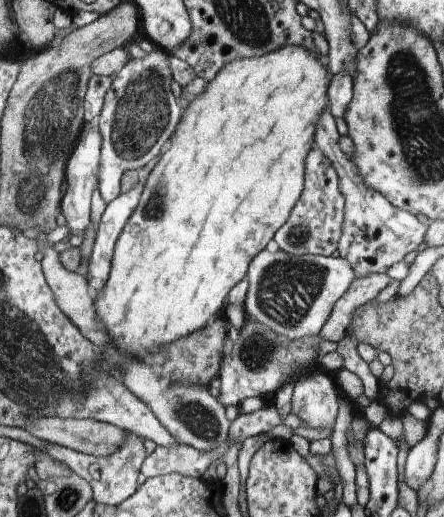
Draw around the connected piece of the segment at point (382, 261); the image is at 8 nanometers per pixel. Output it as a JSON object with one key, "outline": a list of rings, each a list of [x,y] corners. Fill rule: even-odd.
{"outline":[[[330,107],[320,115],[316,127],[316,146],[328,155],[334,169],[340,175],[340,189],[346,197],[345,219],[342,225],[342,237],[339,241],[338,253],[346,257],[354,267],[356,278],[366,277],[370,273],[386,273],[392,265],[401,262],[402,257],[414,251],[424,240],[426,224],[420,223],[412,213],[390,203],[380,191],[370,189],[366,181],[360,177],[354,161],[340,150],[340,133],[336,129],[336,119]]]}

